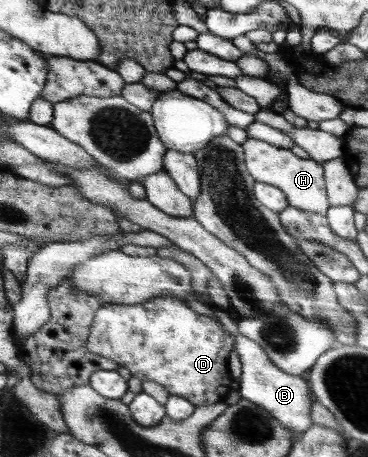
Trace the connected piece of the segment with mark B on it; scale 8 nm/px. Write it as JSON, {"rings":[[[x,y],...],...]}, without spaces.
{"rings":[[[235,331],[234,340],[235,350],[241,359],[242,375],[237,385],[241,398],[261,405],[282,424],[282,427],[288,428],[293,436],[302,435],[313,424],[310,417],[313,402],[311,386],[299,375],[292,375],[277,368],[253,339]]]}

